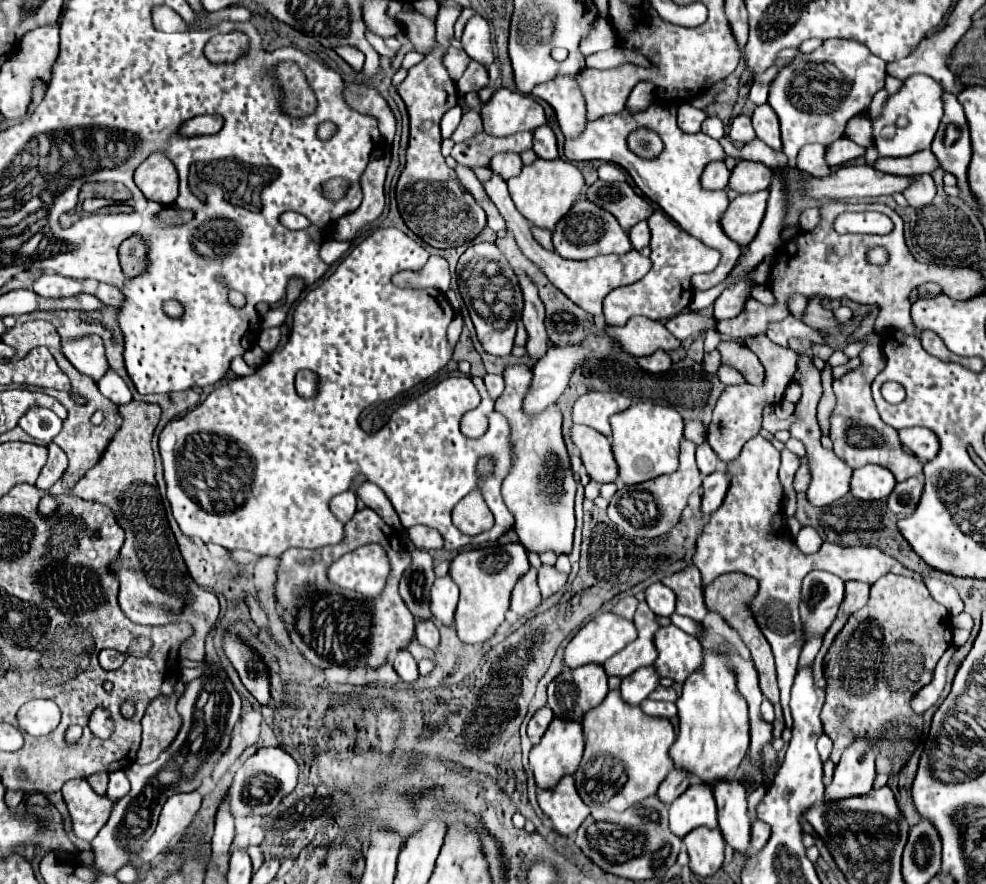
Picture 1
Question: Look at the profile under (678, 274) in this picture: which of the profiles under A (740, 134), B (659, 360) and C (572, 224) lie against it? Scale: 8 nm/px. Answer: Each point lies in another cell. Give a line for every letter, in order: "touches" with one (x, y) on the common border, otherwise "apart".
A: apart
B: apart
C: apart

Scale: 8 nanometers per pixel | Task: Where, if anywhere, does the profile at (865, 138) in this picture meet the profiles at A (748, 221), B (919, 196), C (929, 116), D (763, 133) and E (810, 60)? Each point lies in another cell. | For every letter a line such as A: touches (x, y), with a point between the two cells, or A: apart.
A: apart
B: apart
C: touches (872, 130)
D: apart
E: touches (849, 121)

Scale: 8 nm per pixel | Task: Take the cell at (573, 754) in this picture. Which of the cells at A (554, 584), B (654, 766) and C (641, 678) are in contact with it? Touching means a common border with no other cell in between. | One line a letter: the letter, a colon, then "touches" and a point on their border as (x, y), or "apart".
A: apart
B: touches (583, 749)
C: apart

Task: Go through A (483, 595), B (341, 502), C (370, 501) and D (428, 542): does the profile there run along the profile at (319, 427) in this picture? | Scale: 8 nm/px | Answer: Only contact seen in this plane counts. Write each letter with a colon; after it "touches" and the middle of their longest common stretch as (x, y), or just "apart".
A: touches (464, 549)
B: touches (331, 509)
C: touches (385, 496)
D: touches (431, 528)

